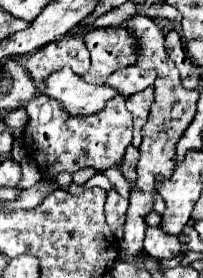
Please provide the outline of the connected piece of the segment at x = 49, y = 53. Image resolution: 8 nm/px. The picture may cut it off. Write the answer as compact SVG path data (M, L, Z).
M65 36L55 42L49 42L47 46L29 54L25 62L25 68L37 84L39 92L47 88L47 78L63 66L71 66L71 70L79 76L89 70L89 52L83 44L83 38Z

